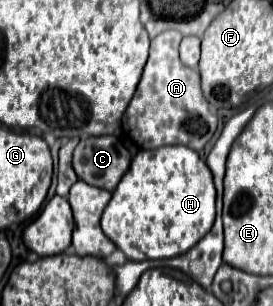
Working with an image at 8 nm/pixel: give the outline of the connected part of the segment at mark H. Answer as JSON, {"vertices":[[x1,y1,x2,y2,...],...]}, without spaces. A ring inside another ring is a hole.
{"vertices":[[168,145,158,149,138,151,130,163,130,169,112,191,112,199,106,205,100,225,104,235,132,261,146,259,170,259,192,249,212,227,216,215,216,189,208,165,196,151,182,145]]}

